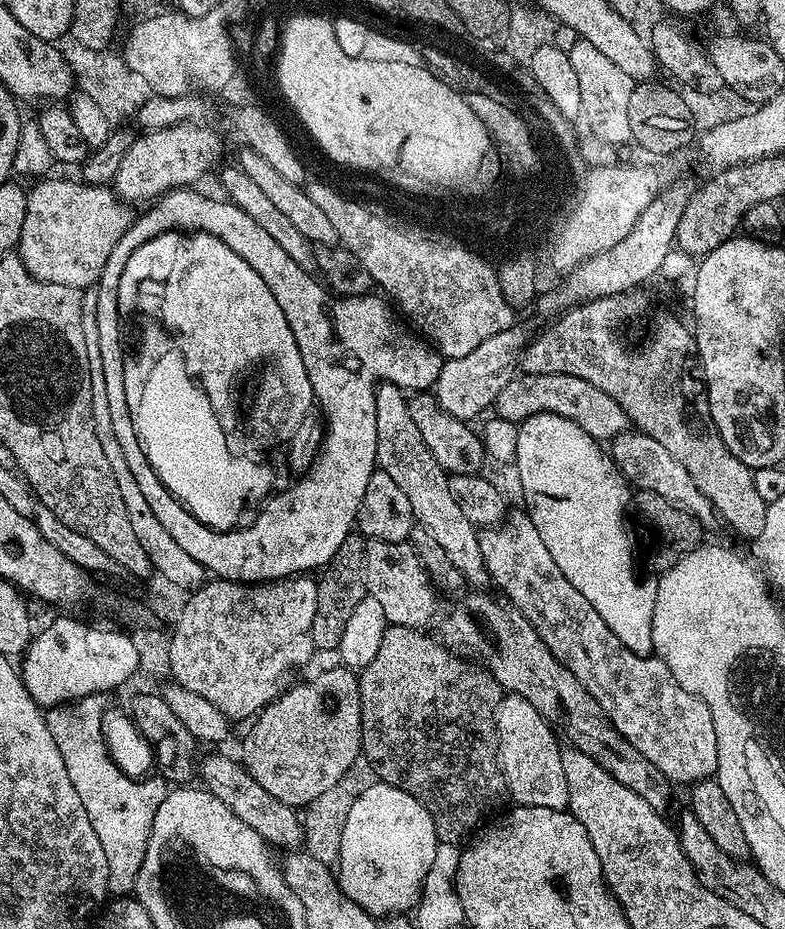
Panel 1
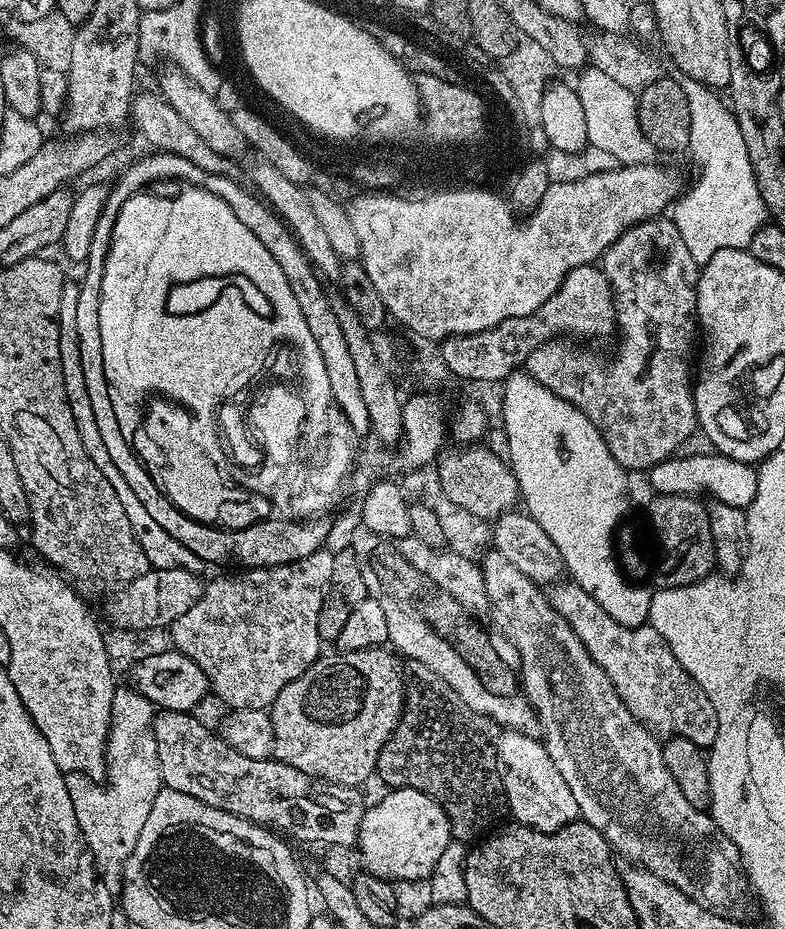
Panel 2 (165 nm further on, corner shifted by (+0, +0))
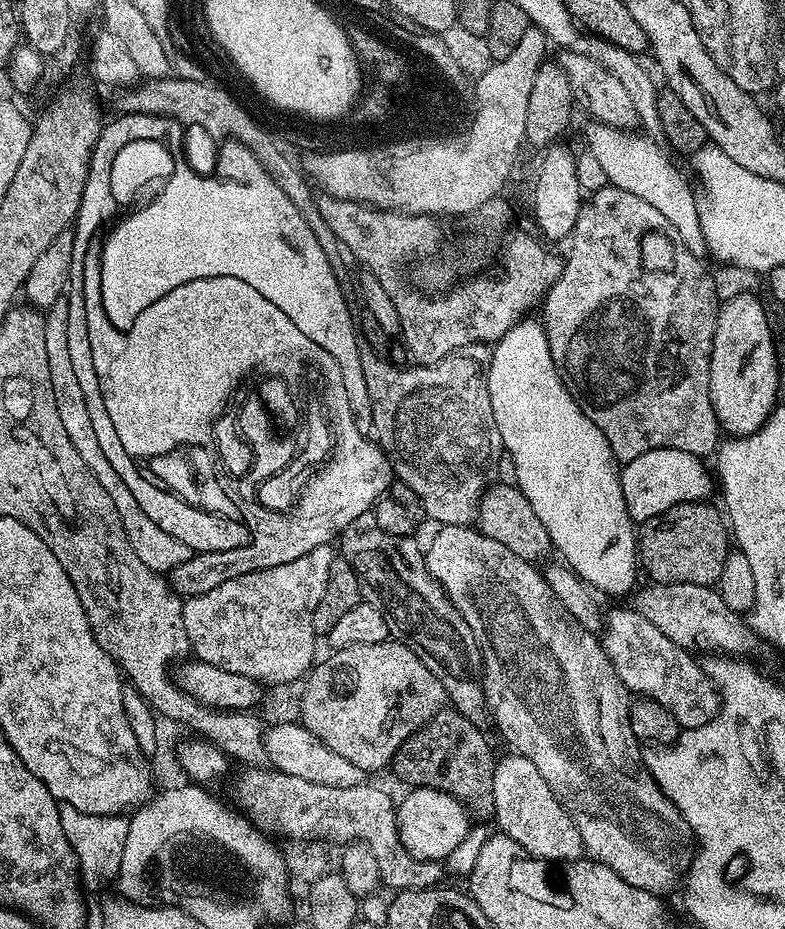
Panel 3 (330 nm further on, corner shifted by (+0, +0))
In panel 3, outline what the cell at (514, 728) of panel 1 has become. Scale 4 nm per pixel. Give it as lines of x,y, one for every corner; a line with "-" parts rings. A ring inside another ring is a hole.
508,754
495,761
493,770
494,821
503,835
514,838
522,850
538,860
563,862
579,860
584,852
584,843
578,834
578,826
562,806
562,802
550,790
546,778
538,774
538,766
530,758

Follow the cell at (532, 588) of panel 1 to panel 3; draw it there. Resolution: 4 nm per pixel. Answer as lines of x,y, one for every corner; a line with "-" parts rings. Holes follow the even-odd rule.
635,607
616,608
606,616
606,631
602,636
602,643
607,652
618,678
623,682
629,693
637,697
652,699
654,702
661,703
662,706
674,714
674,718
679,722
681,729
701,728
706,726
720,712
720,691
708,675
705,665
699,664
697,657
687,648
680,648
654,622
650,622
636,611

